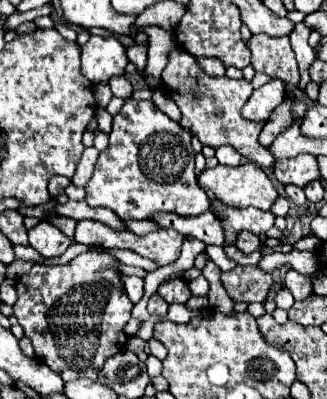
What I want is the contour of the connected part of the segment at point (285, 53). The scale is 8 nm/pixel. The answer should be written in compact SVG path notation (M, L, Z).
M253 35L249 49L255 71L261 71L271 79L281 79L287 85L287 95L291 95L293 87L299 87L299 69L287 37Z

